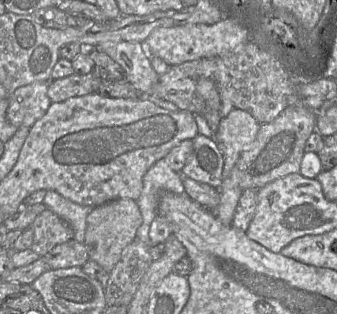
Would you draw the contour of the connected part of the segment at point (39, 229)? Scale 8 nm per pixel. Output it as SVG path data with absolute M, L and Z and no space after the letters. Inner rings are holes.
M46 209L31 225L34 236L31 249L40 257L47 255L57 245L73 239L73 230L53 211Z

